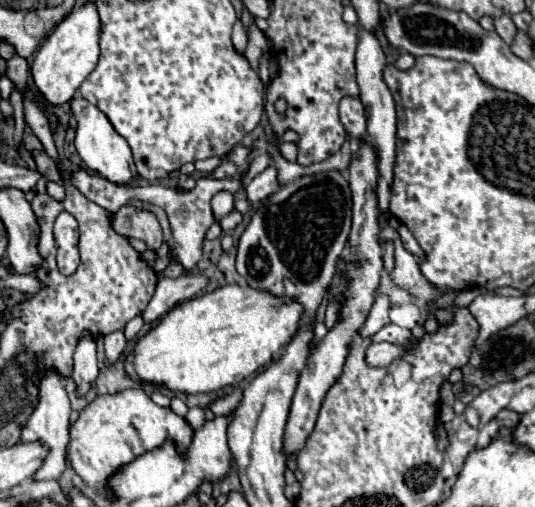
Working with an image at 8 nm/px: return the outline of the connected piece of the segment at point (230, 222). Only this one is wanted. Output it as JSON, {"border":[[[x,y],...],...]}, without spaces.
{"border":[[[231,210],[225,218],[221,218],[221,222],[219,222],[219,224],[221,224],[221,228],[227,232],[227,230],[233,230],[241,220],[243,220],[241,212],[239,212],[239,210]]]}

